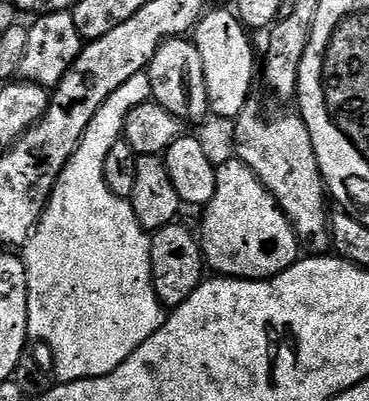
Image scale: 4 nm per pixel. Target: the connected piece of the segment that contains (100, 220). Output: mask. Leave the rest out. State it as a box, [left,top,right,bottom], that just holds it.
[22,73,165,382]

